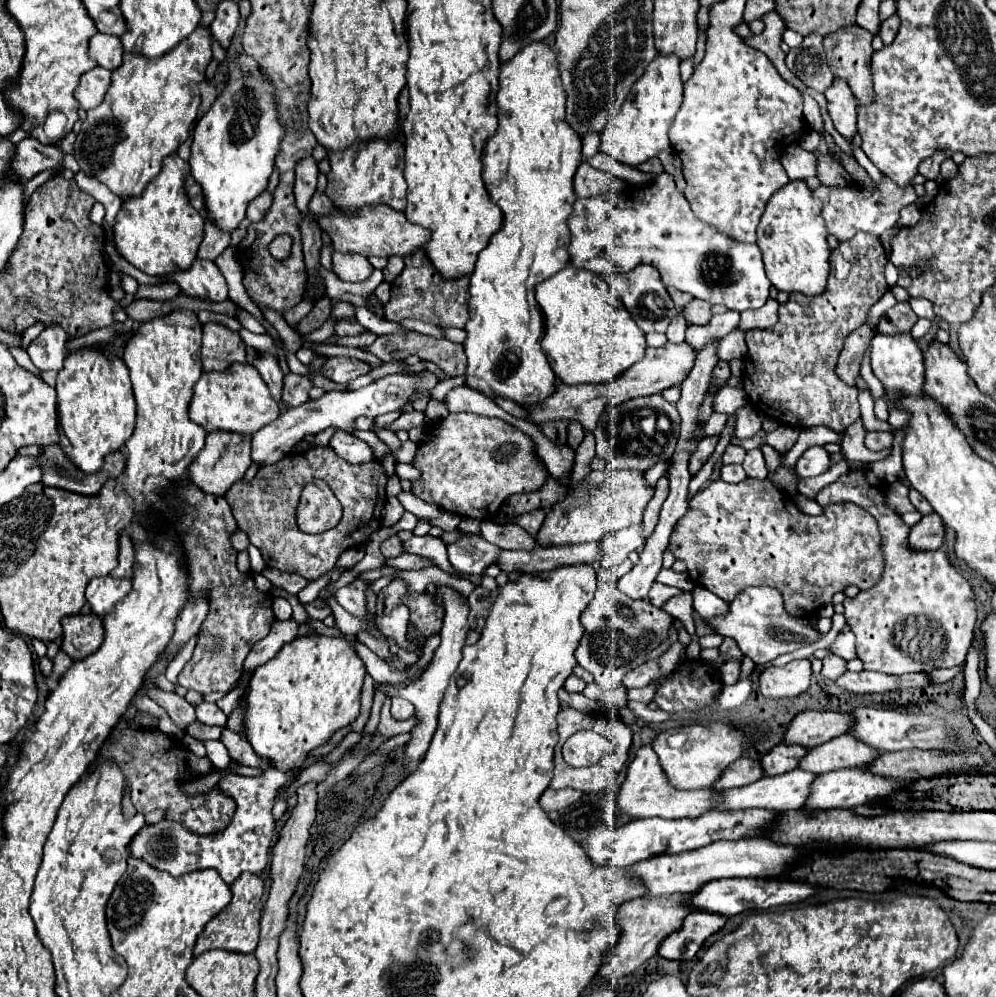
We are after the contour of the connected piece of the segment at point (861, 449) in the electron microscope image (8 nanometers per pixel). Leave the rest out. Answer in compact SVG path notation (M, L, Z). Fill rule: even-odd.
M862 420L854 422L848 432L844 432L844 440L840 442L842 446L842 454L846 460L860 460L860 462L876 462L882 460L890 454L890 450L884 452L872 452L864 446L864 428L862 428Z

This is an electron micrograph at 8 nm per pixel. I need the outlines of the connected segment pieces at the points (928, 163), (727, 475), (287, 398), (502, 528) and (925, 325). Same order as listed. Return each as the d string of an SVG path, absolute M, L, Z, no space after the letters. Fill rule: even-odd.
M936 150L932 156L928 156L922 164L920 164L920 168L918 168L918 172L924 176L924 178L928 178L928 180L936 180L938 176L940 176L940 164L946 160L946 152L944 150Z
M740 464L723 465L720 470L720 478L724 482L742 482L746 478L746 472Z
M286 374L284 376L284 402L288 406L300 406L308 402L308 392L312 388L312 378L310 376L300 376L300 374Z
M484 520L480 524L480 534L488 542L504 550L534 550L536 548L536 538L518 524L496 524L492 520Z
M920 318L914 326L912 326L912 330L910 330L910 334L912 334L912 338L914 340L918 340L918 338L922 338L922 336L926 336L928 332L932 330L932 320L926 320L926 318Z

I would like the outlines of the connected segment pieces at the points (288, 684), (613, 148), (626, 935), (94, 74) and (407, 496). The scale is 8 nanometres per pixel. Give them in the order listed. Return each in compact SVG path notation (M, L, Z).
M310 634L298 636L284 644L282 650L264 666L256 668L250 678L248 714L246 714L246 740L256 754L274 762L278 770L300 768L310 750L326 744L326 740L338 730L348 726L360 714L360 694L366 676L366 664L358 656L356 638L348 636L324 636Z
M676 54L656 56L640 80L632 86L630 98L620 106L618 114L602 132L600 150L610 154L616 162L638 166L648 158L656 156L660 150L670 148L668 130L674 122L678 108L682 106L682 78L680 78L680 58Z
M664 896L664 898L636 898L636 900L628 900L624 902L612 924L620 930L616 944L612 946L610 952L606 952L604 962L600 966L600 974L606 978L622 978L630 972L634 972L642 962L646 962L648 958L652 958L658 950L658 944L676 928L682 926L682 920L690 914L692 906L688 904L686 896Z
M96 66L90 72L82 74L80 86L76 90L76 100L80 102L80 108L90 110L90 108L96 108L104 100L104 94L110 86L110 74L112 72L102 66Z
M402 491L397 498L403 505L404 509L412 512L414 515L420 518L438 518L442 515L443 510L434 503L427 503L422 499L414 496L411 492Z

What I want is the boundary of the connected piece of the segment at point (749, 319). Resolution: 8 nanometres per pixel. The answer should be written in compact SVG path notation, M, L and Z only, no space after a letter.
M768 298L768 302L758 308L758 310L746 310L742 312L740 318L740 328L742 330L752 330L752 328L772 328L778 322L778 300Z

